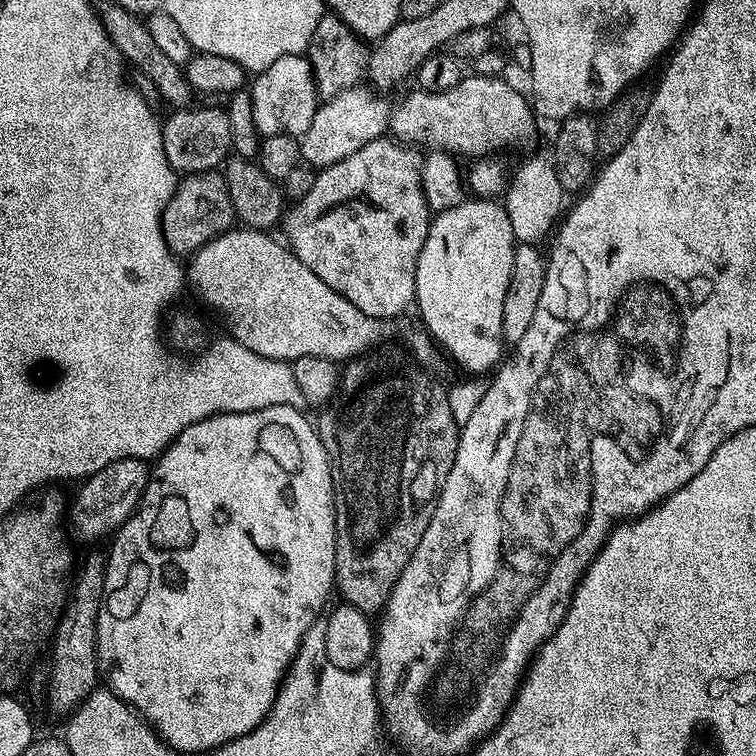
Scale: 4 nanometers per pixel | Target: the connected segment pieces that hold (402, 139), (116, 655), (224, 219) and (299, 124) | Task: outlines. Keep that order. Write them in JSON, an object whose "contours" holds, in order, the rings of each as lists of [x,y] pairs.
{"contours":[[[[468,74],[458,86],[445,92],[415,90],[400,105],[397,103],[393,107],[391,135],[402,144],[451,152],[461,157],[484,158],[489,154],[500,154],[496,152],[503,148],[520,148],[535,138],[538,116],[529,97],[505,80]]],[[[289,403],[289,404],[287,404],[287,405],[286,405],[286,406],[270,406],[270,407],[269,407],[269,408],[263,408],[263,409],[262,409],[262,410],[254,410],[254,411],[253,411],[253,412],[233,412],[233,411],[231,411],[231,412],[219,412],[219,413],[218,413],[218,415],[217,415],[217,416],[211,416],[211,417],[210,417],[210,418],[206,418],[206,419],[205,419],[205,420],[203,420],[203,421],[202,421],[202,422],[198,422],[198,423],[197,423],[197,424],[195,424],[195,425],[194,425],[194,426],[190,426],[190,427],[189,427],[189,428],[187,428],[187,429],[186,429],[186,430],[182,430],[182,434],[178,434],[178,438],[177,438],[177,439],[176,439],[176,440],[174,440],[174,441],[173,441],[173,442],[172,442],[172,444],[171,444],[171,446],[170,446],[170,447],[169,447],[169,448],[167,448],[167,450],[165,450],[165,452],[162,452],[162,453],[160,453],[160,455],[159,455],[159,457],[158,457],[158,459],[157,459],[157,460],[156,460],[156,461],[155,461],[155,464],[156,464],[156,463],[157,463],[157,464],[156,464],[156,468],[155,468],[155,464],[154,464],[154,467],[153,467],[153,468],[152,468],[152,469],[151,469],[151,472],[150,472],[150,475],[149,475],[149,478],[148,478],[148,485],[147,485],[147,486],[146,486],[146,490],[145,490],[145,491],[144,491],[144,493],[143,493],[143,494],[142,494],[142,498],[141,498],[141,499],[140,499],[140,504],[139,504],[139,506],[137,506],[137,508],[136,508],[136,512],[135,512],[135,513],[134,513],[134,514],[133,514],[133,515],[132,515],[132,516],[131,516],[131,517],[130,517],[130,519],[128,519],[128,521],[126,521],[126,523],[125,523],[125,524],[124,524],[124,525],[122,525],[122,527],[121,527],[121,528],[117,528],[117,529],[116,529],[116,531],[115,531],[115,533],[114,533],[114,535],[113,535],[113,536],[112,536],[112,537],[111,537],[111,540],[110,540],[110,543],[112,543],[112,549],[110,549],[110,550],[109,550],[109,551],[108,551],[108,550],[107,550],[107,552],[106,552],[106,563],[105,563],[105,566],[104,566],[104,578],[105,578],[105,592],[104,592],[104,601],[103,601],[103,609],[102,609],[102,611],[100,611],[100,613],[99,613],[99,614],[98,614],[98,634],[97,634],[97,635],[96,635],[96,663],[97,663],[97,665],[98,665],[98,672],[99,672],[99,675],[100,675],[100,676],[101,676],[101,677],[102,677],[102,680],[103,680],[103,683],[104,683],[104,684],[105,684],[105,685],[106,685],[106,687],[107,687],[107,688],[108,688],[108,689],[110,689],[110,690],[111,690],[111,692],[113,692],[113,693],[114,693],[114,694],[115,694],[115,696],[117,696],[117,698],[118,698],[118,699],[119,699],[119,700],[125,700],[125,702],[127,702],[127,703],[128,703],[128,705],[129,705],[129,706],[130,706],[130,707],[131,707],[131,708],[134,708],[134,709],[136,709],[136,711],[137,711],[137,712],[139,712],[139,713],[140,713],[140,715],[141,715],[141,716],[143,716],[143,717],[144,717],[144,719],[145,719],[145,720],[147,720],[147,721],[148,721],[148,724],[149,724],[149,725],[150,725],[150,726],[151,726],[151,728],[153,728],[153,729],[154,729],[154,731],[155,731],[155,732],[156,732],[156,734],[157,734],[157,736],[159,736],[159,737],[160,737],[160,739],[161,739],[161,740],[163,740],[163,741],[164,741],[164,743],[165,743],[165,744],[167,744],[167,745],[168,745],[168,747],[169,747],[169,748],[173,748],[173,749],[174,749],[174,750],[178,750],[178,751],[179,751],[179,752],[180,752],[180,753],[181,753],[181,754],[188,754],[188,752],[200,752],[200,754],[206,754],[206,753],[208,753],[208,752],[209,752],[209,751],[210,751],[210,749],[212,749],[212,748],[221,748],[221,747],[222,747],[222,745],[224,745],[224,744],[228,744],[228,743],[230,743],[230,742],[231,742],[231,741],[232,741],[232,740],[237,740],[237,739],[238,739],[238,738],[242,738],[242,737],[243,737],[243,736],[246,736],[246,735],[248,735],[248,733],[250,733],[250,732],[252,732],[252,731],[254,731],[254,729],[255,729],[255,728],[257,728],[257,727],[258,727],[258,725],[260,725],[260,723],[262,723],[262,722],[263,722],[263,721],[264,721],[264,719],[265,719],[265,718],[266,718],[266,717],[268,717],[268,712],[269,712],[269,710],[270,710],[270,709],[272,709],[272,703],[274,703],[274,701],[275,701],[275,700],[276,700],[276,694],[277,694],[277,692],[279,692],[279,691],[280,691],[280,685],[281,685],[281,684],[283,684],[283,682],[284,682],[284,676],[285,676],[285,674],[286,674],[286,673],[287,673],[287,672],[288,672],[288,667],[290,667],[290,666],[291,666],[291,664],[292,664],[292,660],[293,660],[293,658],[295,658],[295,657],[296,657],[296,652],[297,652],[297,650],[298,650],[298,649],[300,649],[300,643],[301,643],[301,642],[302,642],[302,638],[303,638],[303,637],[304,637],[304,636],[307,636],[307,635],[308,635],[308,631],[309,631],[309,630],[310,630],[310,626],[311,626],[311,625],[312,625],[312,624],[315,624],[315,623],[317,623],[317,621],[319,621],[319,620],[320,620],[320,619],[321,619],[321,617],[320,617],[320,611],[322,611],[322,610],[323,610],[323,608],[324,608],[324,603],[326,603],[326,602],[327,602],[327,600],[328,600],[328,595],[330,595],[330,594],[332,594],[332,595],[333,595],[333,592],[334,592],[334,585],[335,585],[335,582],[336,582],[336,580],[335,580],[335,544],[336,544],[336,496],[335,496],[335,494],[334,494],[334,493],[332,493],[332,478],[333,478],[333,475],[334,475],[334,466],[333,466],[333,464],[332,464],[332,463],[331,463],[331,462],[329,462],[329,461],[328,461],[328,455],[327,455],[327,454],[326,454],[326,450],[325,450],[325,449],[324,449],[324,444],[323,444],[323,443],[322,443],[322,442],[321,442],[321,441],[320,441],[320,434],[319,434],[319,431],[318,431],[318,428],[317,428],[317,425],[316,425],[316,424],[315,424],[315,423],[313,423],[313,421],[312,421],[312,424],[311,424],[311,422],[310,422],[310,421],[308,421],[308,420],[307,420],[307,418],[306,418],[306,417],[304,417],[304,416],[303,416],[303,415],[304,415],[304,414],[305,414],[305,413],[304,413],[304,412],[303,412],[303,411],[301,411],[301,409],[299,409],[299,408],[294,408],[294,407],[292,407],[292,405],[291,405],[291,403]]],[[[219,171],[194,172],[177,183],[176,192],[164,211],[164,238],[168,247],[180,258],[191,257],[203,244],[221,236],[237,223],[234,204],[227,182]]],[[[307,55],[283,56],[278,62],[268,64],[265,72],[250,84],[252,109],[254,110],[254,126],[261,137],[274,134],[301,137],[310,130],[310,122],[314,122],[314,114],[318,107],[316,83],[312,77],[312,67]]]]}

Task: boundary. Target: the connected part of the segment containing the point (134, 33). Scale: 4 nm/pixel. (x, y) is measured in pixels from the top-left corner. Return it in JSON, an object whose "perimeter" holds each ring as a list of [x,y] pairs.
{"perimeter":[[[116,2],[113,3],[113,6],[101,7],[100,17],[107,36],[110,37],[112,45],[120,51],[121,57],[129,65],[132,63],[156,87],[157,94],[166,103],[173,104],[171,107],[176,110],[193,107],[194,89],[184,76],[184,68],[170,62],[170,58],[166,58],[166,54],[162,54],[162,50],[158,50],[158,46],[154,46],[154,38],[150,38],[147,23],[137,13],[128,11],[127,8],[123,8],[120,3]]]}

